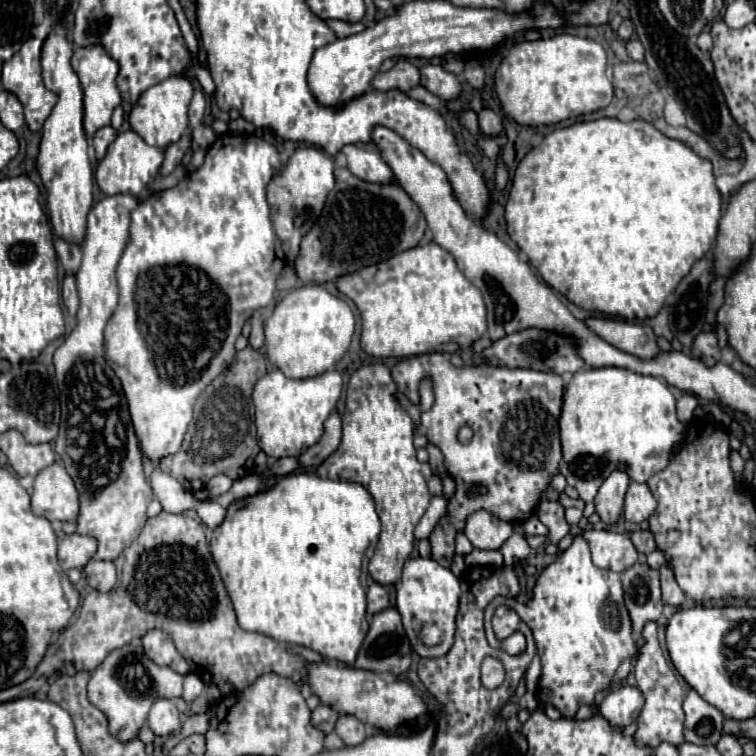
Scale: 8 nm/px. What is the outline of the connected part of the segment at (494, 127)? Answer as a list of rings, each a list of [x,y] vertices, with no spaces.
[[[492,109],[480,111],[478,117],[480,117],[480,129],[482,129],[484,135],[494,137],[494,135],[498,135],[498,133],[502,131],[502,119],[500,119],[500,115],[496,115]]]

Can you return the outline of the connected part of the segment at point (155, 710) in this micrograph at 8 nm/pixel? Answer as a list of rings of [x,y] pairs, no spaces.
[[[154,699],[148,713],[148,727],[154,731],[156,737],[166,737],[180,731],[180,713],[172,699]]]

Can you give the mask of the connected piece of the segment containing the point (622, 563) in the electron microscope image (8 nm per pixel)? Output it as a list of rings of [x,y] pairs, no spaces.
[[[586,529],[582,537],[592,549],[594,565],[600,569],[622,573],[638,561],[638,551],[628,535],[606,529]]]

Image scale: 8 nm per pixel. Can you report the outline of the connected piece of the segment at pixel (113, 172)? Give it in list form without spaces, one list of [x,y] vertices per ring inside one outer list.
[[[130,129],[130,131],[118,133],[116,141],[106,151],[106,157],[98,163],[94,177],[96,177],[96,183],[104,195],[124,193],[124,195],[138,197],[146,189],[146,185],[156,177],[162,161],[164,161],[164,151],[148,145],[138,133],[134,133]]]

